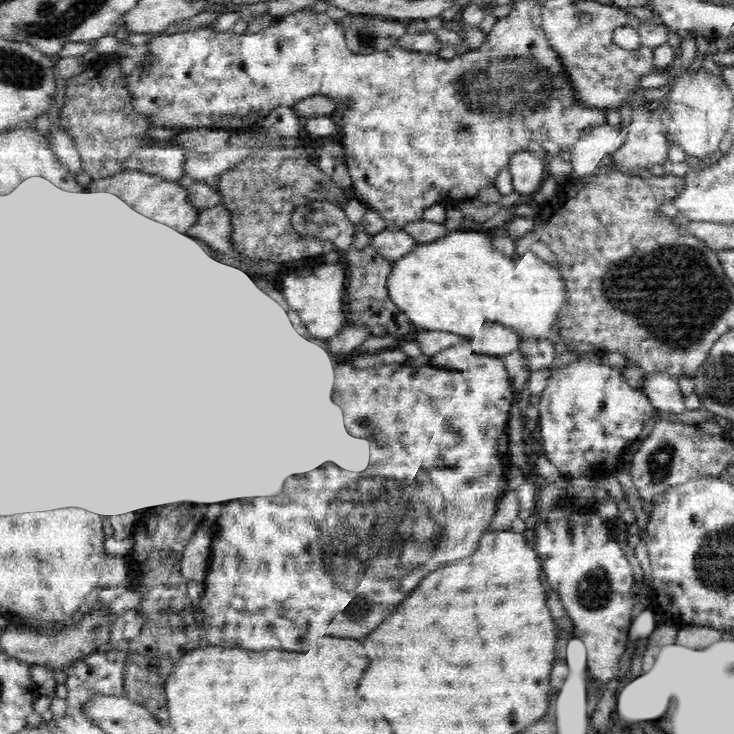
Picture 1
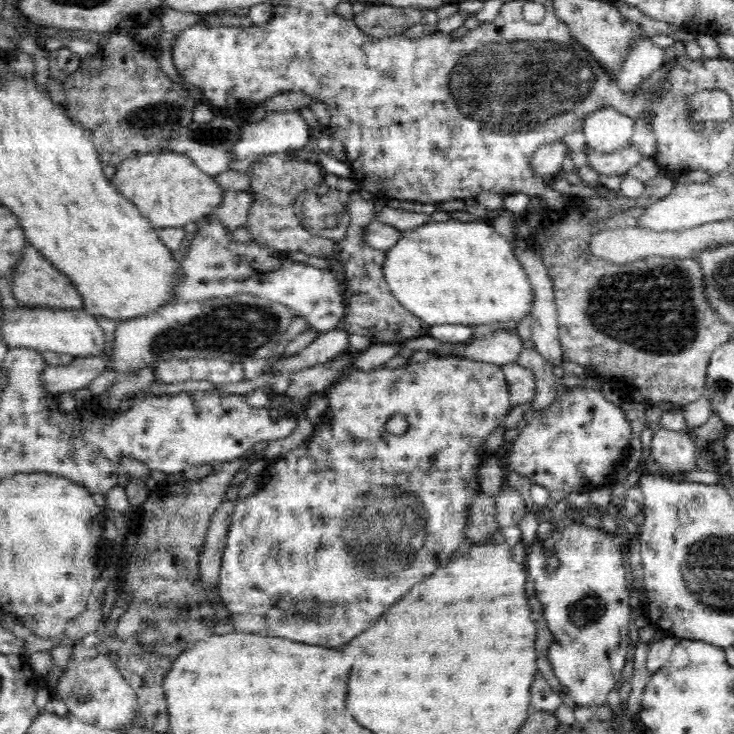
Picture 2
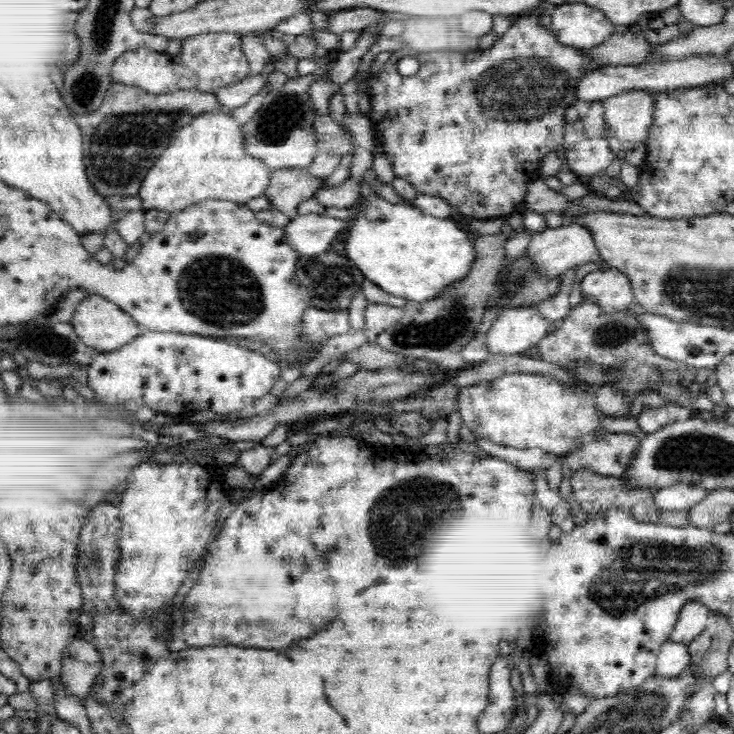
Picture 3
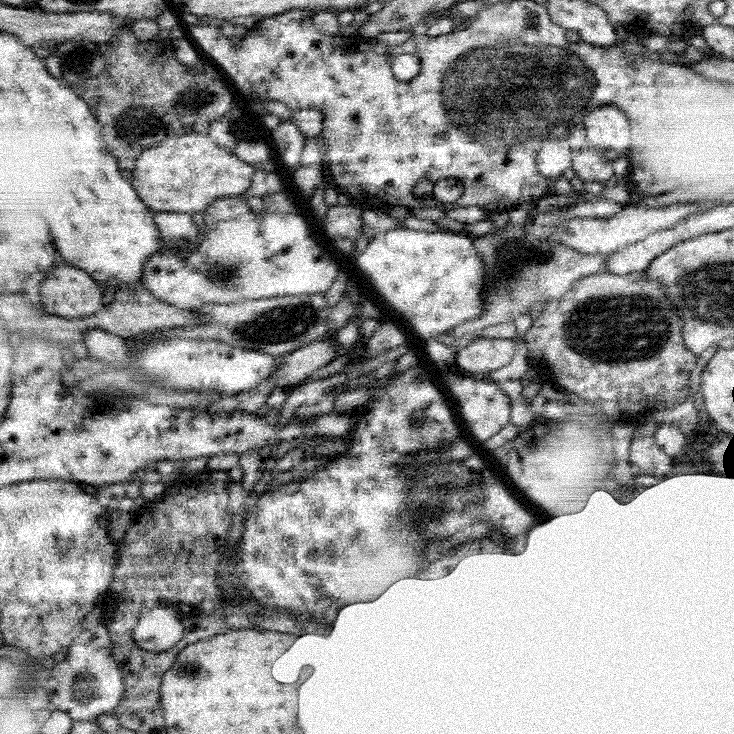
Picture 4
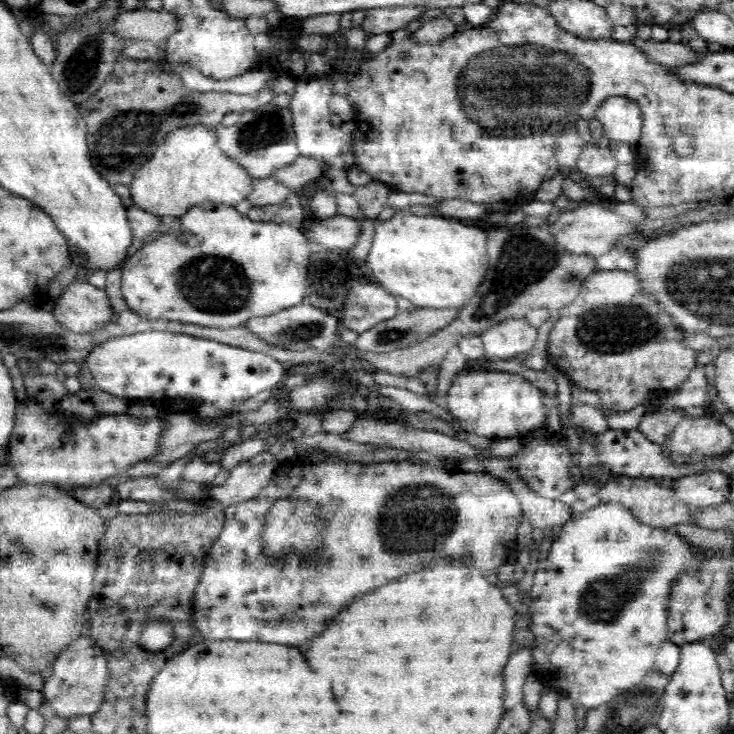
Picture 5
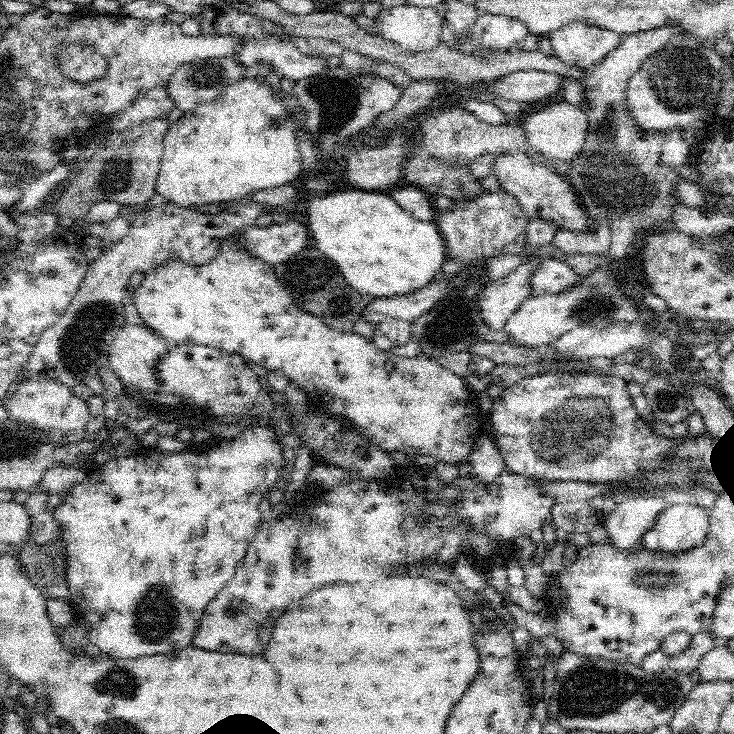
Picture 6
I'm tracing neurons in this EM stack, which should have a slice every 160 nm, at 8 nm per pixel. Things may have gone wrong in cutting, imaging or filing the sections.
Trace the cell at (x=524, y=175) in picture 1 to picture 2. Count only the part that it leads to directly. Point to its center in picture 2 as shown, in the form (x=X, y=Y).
(x=548, y=162)

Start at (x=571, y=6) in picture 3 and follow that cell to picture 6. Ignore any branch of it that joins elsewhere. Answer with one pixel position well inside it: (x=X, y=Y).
(x=581, y=45)

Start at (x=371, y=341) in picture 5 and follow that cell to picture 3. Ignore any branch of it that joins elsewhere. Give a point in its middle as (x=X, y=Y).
(x=436, y=330)

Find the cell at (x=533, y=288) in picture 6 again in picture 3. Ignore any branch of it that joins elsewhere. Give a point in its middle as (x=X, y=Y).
(x=612, y=288)

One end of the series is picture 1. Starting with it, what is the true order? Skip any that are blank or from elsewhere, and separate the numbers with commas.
1, 2, 4, 5, 3, 6

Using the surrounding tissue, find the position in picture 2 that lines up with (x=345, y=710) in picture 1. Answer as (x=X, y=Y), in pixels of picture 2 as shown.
(x=339, y=719)

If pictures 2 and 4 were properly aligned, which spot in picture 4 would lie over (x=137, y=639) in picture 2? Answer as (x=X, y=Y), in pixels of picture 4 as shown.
(x=142, y=636)

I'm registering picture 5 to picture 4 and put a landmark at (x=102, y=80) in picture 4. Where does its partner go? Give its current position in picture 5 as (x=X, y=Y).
(x=95, y=85)

